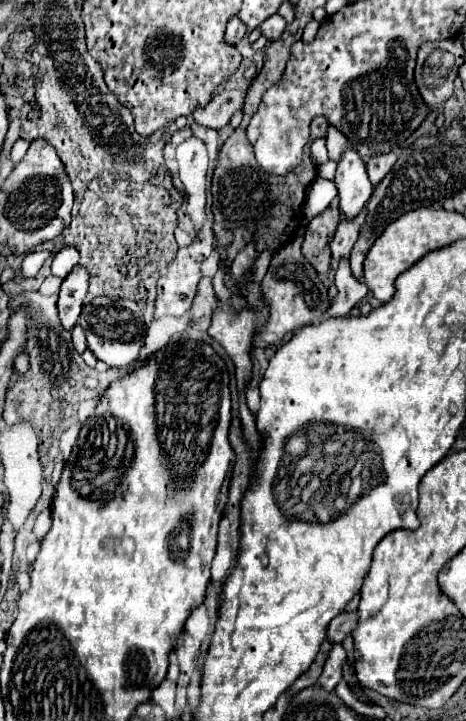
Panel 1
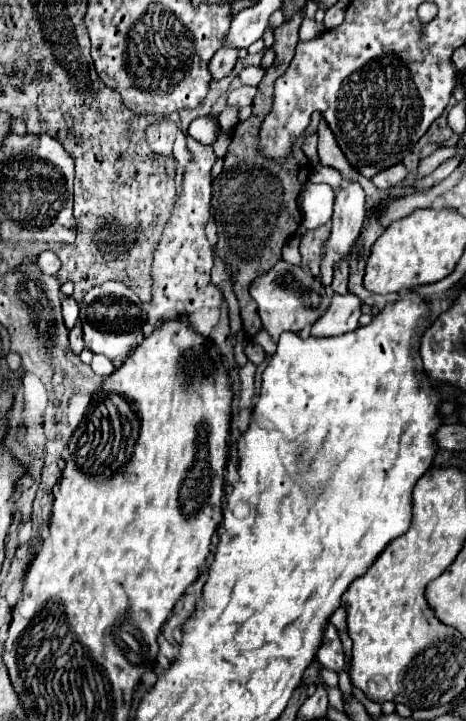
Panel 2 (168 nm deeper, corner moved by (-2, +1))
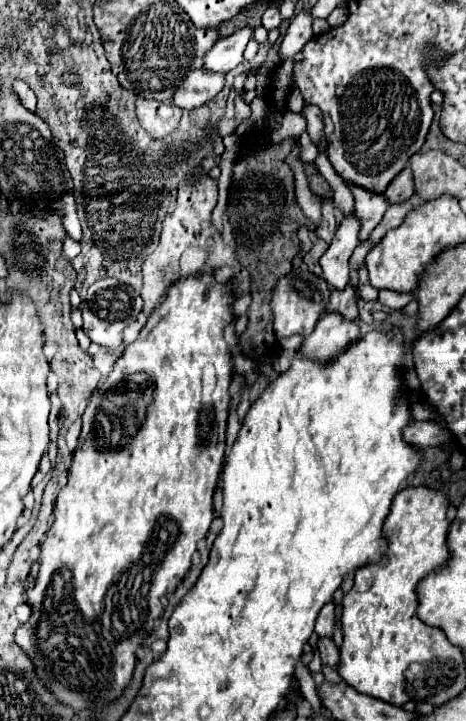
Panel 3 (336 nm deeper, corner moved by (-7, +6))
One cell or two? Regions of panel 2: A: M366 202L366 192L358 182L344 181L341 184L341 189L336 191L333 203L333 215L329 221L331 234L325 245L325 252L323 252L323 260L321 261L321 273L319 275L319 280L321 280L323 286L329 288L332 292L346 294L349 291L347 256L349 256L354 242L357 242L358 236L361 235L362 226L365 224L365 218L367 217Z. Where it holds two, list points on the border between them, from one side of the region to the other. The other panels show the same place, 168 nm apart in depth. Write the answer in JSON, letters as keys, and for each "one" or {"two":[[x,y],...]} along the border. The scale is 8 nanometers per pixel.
{"A":{"two":[[346,257],[343,257],[334,266],[329,287]]}}

